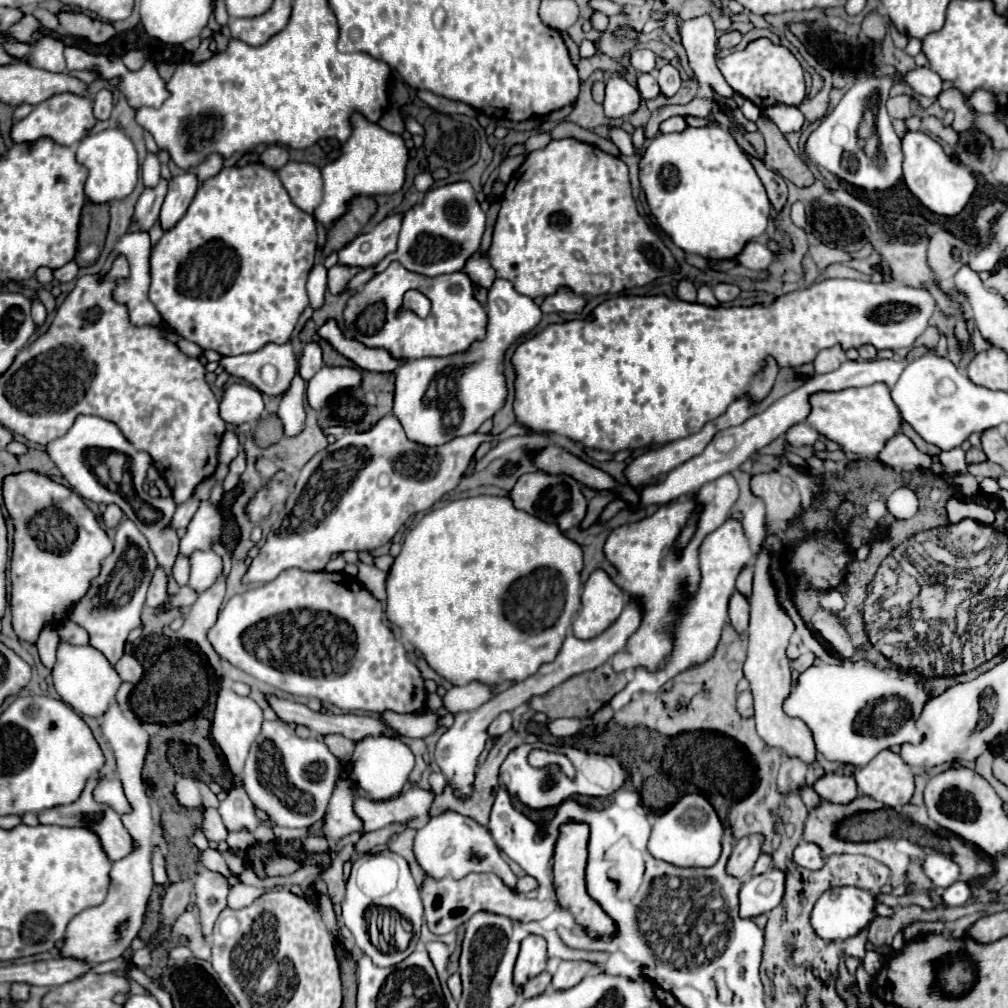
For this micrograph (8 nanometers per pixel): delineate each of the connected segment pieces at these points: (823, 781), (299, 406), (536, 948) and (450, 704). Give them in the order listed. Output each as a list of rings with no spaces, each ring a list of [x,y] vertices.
[[[826,773],[812,787],[824,801],[830,801],[830,803],[848,805],[858,797],[858,787],[854,777],[846,777],[846,775]]]
[[[296,365],[296,375],[288,387],[288,391],[284,391],[280,405],[278,405],[278,417],[284,423],[284,435],[286,437],[296,437],[298,433],[302,433],[304,429],[304,391],[306,391],[306,381],[300,377]]]
[[[528,935],[520,945],[520,955],[514,967],[514,983],[520,987],[526,985],[526,981],[544,971],[546,961],[546,941],[538,935]]]
[[[474,681],[474,683],[468,683],[464,687],[452,687],[452,689],[448,689],[446,695],[442,697],[442,703],[444,703],[446,711],[456,715],[460,711],[478,709],[480,705],[490,701],[490,697],[492,697],[492,689]]]

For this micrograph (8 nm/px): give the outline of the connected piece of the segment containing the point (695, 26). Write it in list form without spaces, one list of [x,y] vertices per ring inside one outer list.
[[[702,15],[682,23],[682,45],[688,55],[688,63],[694,71],[696,81],[710,85],[712,91],[724,99],[734,97],[732,87],[724,81],[722,73],[716,67],[716,41],[714,41],[714,23],[710,15]]]

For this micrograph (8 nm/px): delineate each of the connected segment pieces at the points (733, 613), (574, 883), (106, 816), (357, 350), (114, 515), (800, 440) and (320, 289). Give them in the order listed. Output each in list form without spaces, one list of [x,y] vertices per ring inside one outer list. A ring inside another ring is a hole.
[[[734,591],[730,597],[728,617],[738,633],[744,633],[748,629],[748,599],[740,591]]]
[[[564,823],[560,825],[560,835],[554,845],[554,885],[556,885],[556,901],[562,909],[570,911],[574,921],[582,925],[586,931],[594,931],[596,937],[612,937],[616,935],[616,923],[602,911],[602,907],[586,893],[586,859],[588,859],[588,825],[586,823]]]
[[[90,779],[90,781],[86,783],[86,787],[84,787],[84,791],[82,791],[82,795],[80,795],[78,801],[74,801],[74,803],[70,803],[70,805],[60,805],[60,807],[52,807],[52,809],[48,809],[48,811],[42,811],[42,813],[38,815],[38,819],[40,819],[40,823],[44,823],[44,825],[90,827],[90,829],[94,829],[94,833],[100,837],[100,843],[102,843],[104,851],[108,853],[108,857],[110,857],[112,861],[118,861],[118,859],[122,859],[122,857],[126,857],[126,855],[132,853],[134,841],[132,841],[132,835],[128,833],[128,829],[122,825],[120,815],[114,813],[112,809],[108,809],[106,805],[100,805],[100,803],[96,803],[96,801],[92,799],[92,789],[96,787],[96,781],[98,781],[98,779]]]
[[[328,321],[326,325],[322,325],[320,337],[324,337],[338,353],[342,353],[350,361],[354,361],[360,369],[366,369],[366,371],[388,373],[388,371],[394,371],[398,365],[404,363],[404,361],[394,359],[384,349],[370,349],[370,347],[362,345],[360,341],[346,339],[344,333],[340,333],[340,327],[336,325],[336,321]]]
[[[108,505],[104,511],[104,523],[106,527],[116,527],[122,519],[122,509],[118,505]]]
[[[796,423],[792,429],[786,431],[786,441],[792,447],[802,447],[802,445],[810,445],[818,439],[818,433],[808,425],[808,423]]]
[[[318,263],[318,265],[312,267],[310,277],[306,281],[306,291],[308,291],[308,297],[310,297],[310,307],[312,309],[320,309],[324,305],[326,273],[328,273],[328,269],[324,267],[324,263]]]

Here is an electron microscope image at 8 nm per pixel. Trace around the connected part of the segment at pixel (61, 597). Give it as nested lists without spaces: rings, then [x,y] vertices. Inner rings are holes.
[[[20,471],[4,477],[2,485],[4,505],[14,521],[14,545],[10,557],[10,613],[12,627],[18,639],[36,645],[40,631],[48,623],[62,623],[68,619],[72,607],[86,595],[90,581],[100,575],[100,561],[112,553],[112,541],[100,527],[96,515],[86,503],[68,487],[54,483],[50,477],[36,471]],[[68,525],[74,525],[74,537],[68,533]]]

